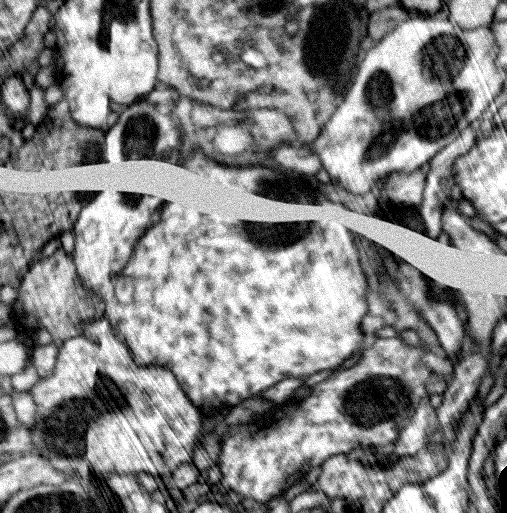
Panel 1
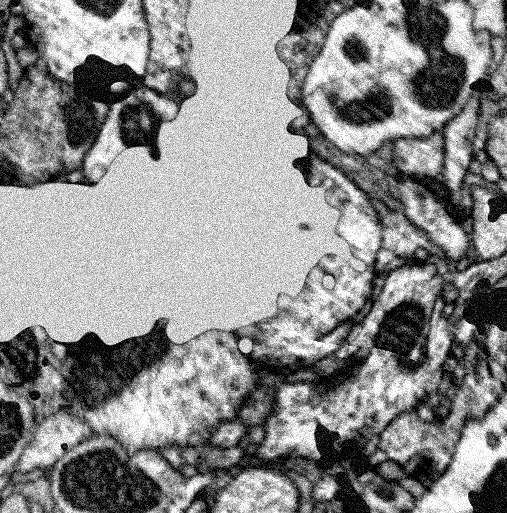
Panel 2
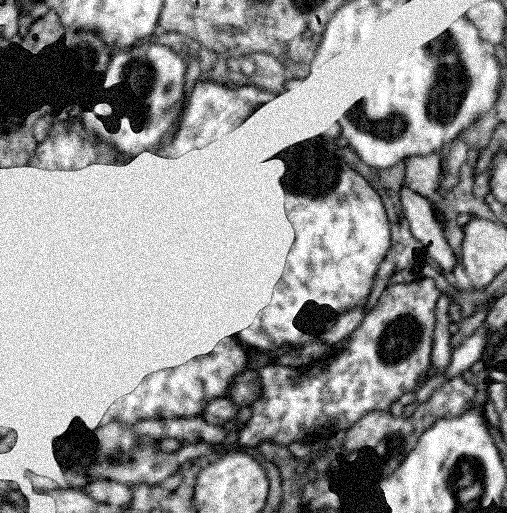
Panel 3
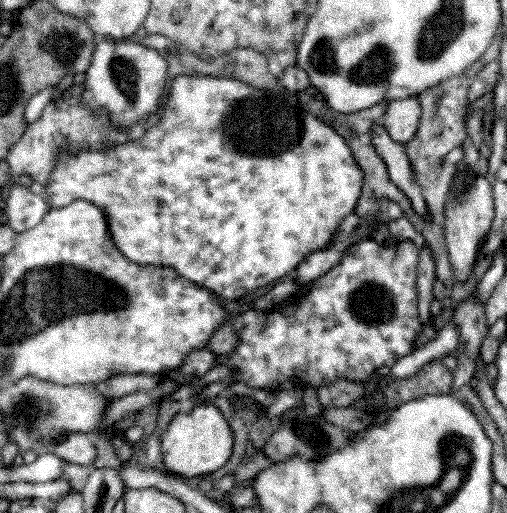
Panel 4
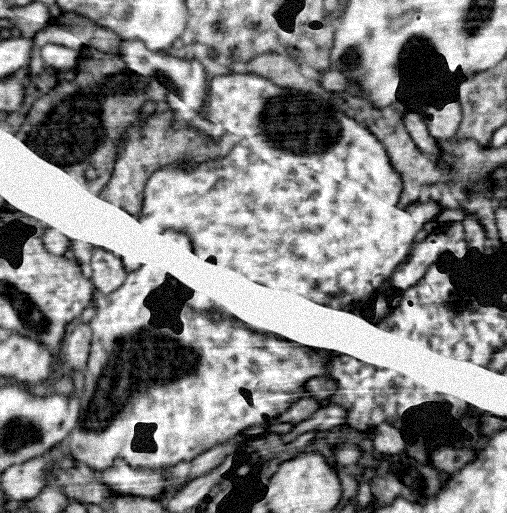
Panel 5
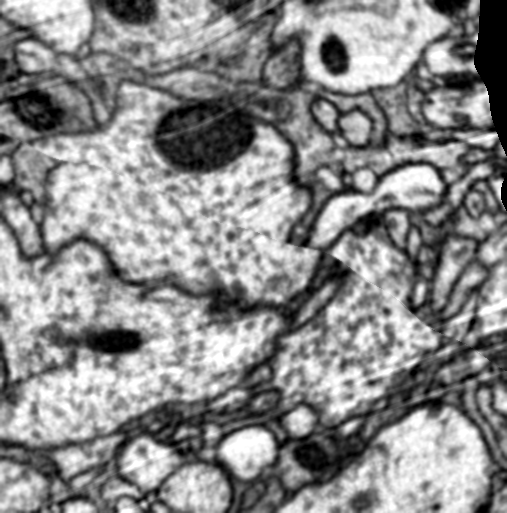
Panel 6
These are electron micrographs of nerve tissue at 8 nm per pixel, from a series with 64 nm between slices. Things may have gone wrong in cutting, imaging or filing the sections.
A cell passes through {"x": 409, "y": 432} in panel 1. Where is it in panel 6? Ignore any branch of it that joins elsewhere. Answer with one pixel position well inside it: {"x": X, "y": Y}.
{"x": 398, "y": 223}

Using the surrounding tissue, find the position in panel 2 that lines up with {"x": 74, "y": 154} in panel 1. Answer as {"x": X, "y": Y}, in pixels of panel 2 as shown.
{"x": 59, "y": 117}

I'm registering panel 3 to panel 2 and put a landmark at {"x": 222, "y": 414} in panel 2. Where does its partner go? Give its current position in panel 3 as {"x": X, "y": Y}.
{"x": 208, "y": 393}

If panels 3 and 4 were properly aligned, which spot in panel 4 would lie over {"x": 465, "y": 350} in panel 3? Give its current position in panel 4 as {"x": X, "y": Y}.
{"x": 447, "y": 334}

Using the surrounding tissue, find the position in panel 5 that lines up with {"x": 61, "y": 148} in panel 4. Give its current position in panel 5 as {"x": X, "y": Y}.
{"x": 152, "y": 182}

